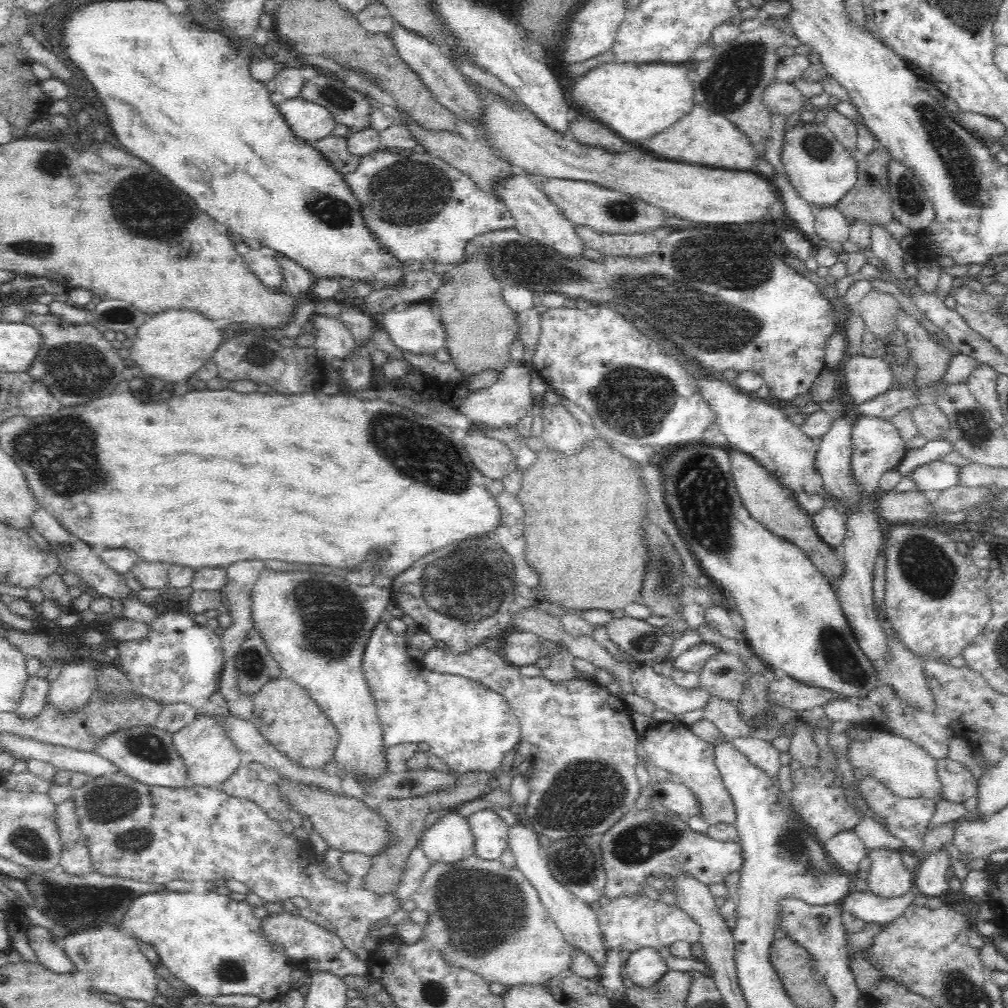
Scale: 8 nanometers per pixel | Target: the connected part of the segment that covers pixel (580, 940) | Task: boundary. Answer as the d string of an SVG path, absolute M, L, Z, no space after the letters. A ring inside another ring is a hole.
M522 819L516 826L509 828L509 848L514 854L515 866L523 872L524 877L538 892L539 900L556 923L556 927L562 931L564 939L572 945L572 948L582 950L592 957L599 972L602 972L602 968L606 964L608 949L603 943L596 913L592 911L590 905L576 899L562 884L558 883L558 880L553 878L549 868L547 850L540 846L538 834Z

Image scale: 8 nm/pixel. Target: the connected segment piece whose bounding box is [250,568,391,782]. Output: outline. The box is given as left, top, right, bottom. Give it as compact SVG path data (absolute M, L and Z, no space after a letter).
M266 570L252 588L251 618L253 628L262 637L270 655L278 663L283 676L288 676L318 703L324 715L336 727L339 741L333 756L340 780L354 778L377 779L387 768L383 743L383 730L377 717L375 700L363 673L363 654L367 640L378 621L386 616L386 604L391 598L388 588L376 585L360 586L339 577L336 571L326 574L312 572Z

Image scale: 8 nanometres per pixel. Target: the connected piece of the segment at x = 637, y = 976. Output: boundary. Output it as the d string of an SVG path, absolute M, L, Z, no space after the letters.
M654 948L639 949L630 953L628 959L624 959L623 971L634 985L648 988L654 986L662 976L666 975L668 968L665 960Z

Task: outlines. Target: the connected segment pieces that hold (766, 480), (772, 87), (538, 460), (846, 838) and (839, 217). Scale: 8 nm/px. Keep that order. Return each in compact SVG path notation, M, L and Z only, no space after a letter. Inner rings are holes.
M732 448L729 449L729 455L734 485L750 516L770 529L770 532L776 533L776 535L789 540L798 548L802 548L806 556L814 563L814 566L832 584L836 575L843 574L843 563L836 559L834 549L819 538L813 527L811 516L803 508L800 508L800 505L796 502L794 492L777 483L772 474L750 455Z
M774 81L762 93L763 103L767 111L772 114L784 115L785 120L790 114L802 111L803 96L793 83Z
M594 440L572 456L547 447L536 453L532 466L522 473L517 497L525 512L526 532L523 539L526 542L526 560L538 572L539 588L548 603L568 608L569 612L612 612L639 602L648 562L648 552L642 542L642 526L648 518L648 512L642 510L642 506L648 498L644 496L640 476L642 472L636 468L634 461L622 455L615 446L608 448L604 440Z
M853 831L840 832L824 844L827 856L833 863L839 864L843 872L858 872L858 866L867 856L861 838Z
M821 207L815 211L815 231L826 242L846 242L849 236L848 220L838 208Z

